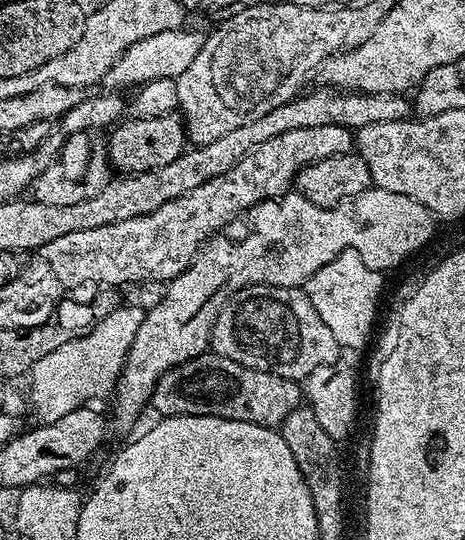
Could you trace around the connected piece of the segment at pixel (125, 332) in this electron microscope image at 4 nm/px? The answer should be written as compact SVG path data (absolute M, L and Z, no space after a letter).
M138 303L123 305L108 317L100 316L82 335L77 335L69 343L61 343L57 351L45 355L45 359L29 370L30 376L35 376L31 381L32 403L39 409L51 409L50 416L56 418L94 402L91 401L94 397L103 397L106 393L108 396L119 379L144 312L144 306Z

